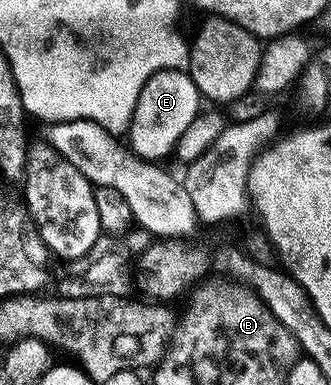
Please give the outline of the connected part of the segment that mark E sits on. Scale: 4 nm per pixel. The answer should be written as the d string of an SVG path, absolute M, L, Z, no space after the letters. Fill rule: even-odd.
M161 68L143 86L135 106L133 120L127 129L127 144L136 155L145 160L164 161L164 156L174 151L179 137L202 111L203 97L188 71L180 68Z

